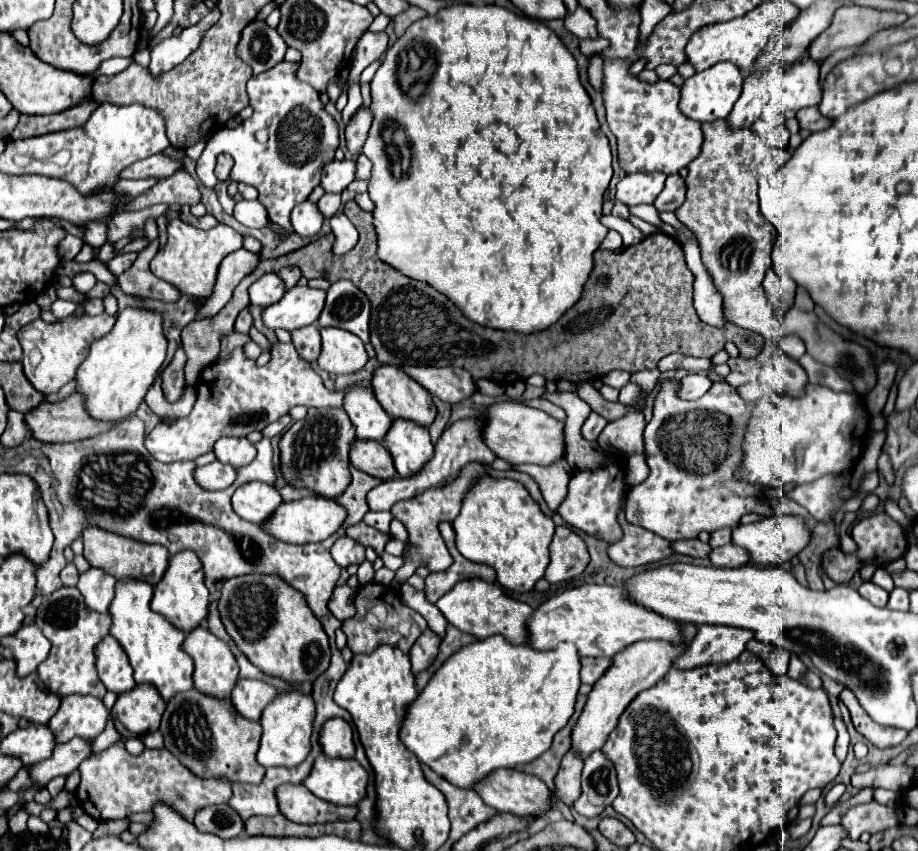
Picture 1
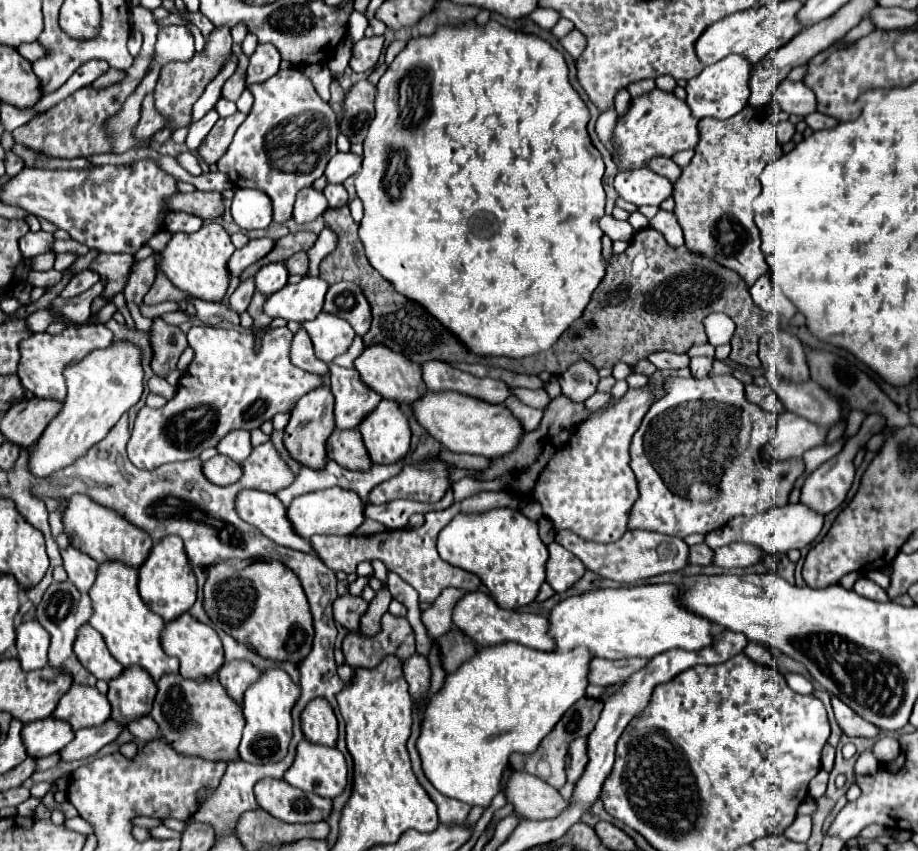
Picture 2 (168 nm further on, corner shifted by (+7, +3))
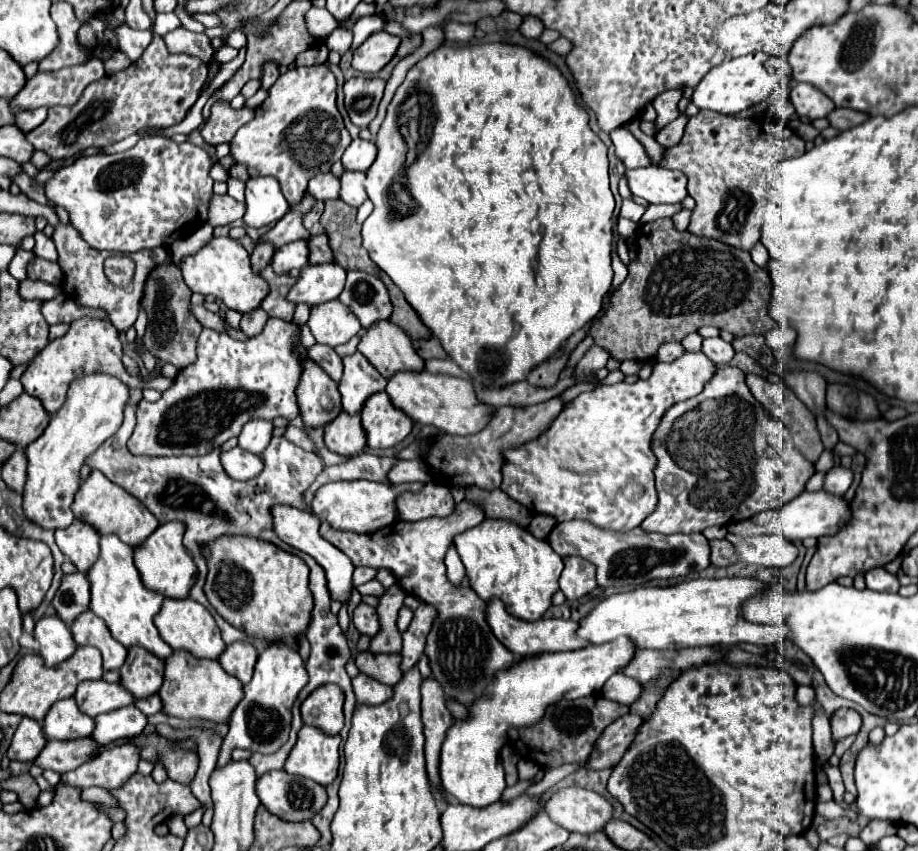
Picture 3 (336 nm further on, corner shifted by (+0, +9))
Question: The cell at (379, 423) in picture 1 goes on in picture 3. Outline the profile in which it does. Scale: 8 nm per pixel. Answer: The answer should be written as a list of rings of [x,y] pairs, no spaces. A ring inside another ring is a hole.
[[[359,351],[355,355],[343,357],[343,365],[345,365],[345,371],[343,371],[343,377],[341,377],[341,383],[339,383],[339,391],[341,391],[341,397],[343,397],[343,411],[349,413],[349,415],[357,415],[357,413],[361,413],[361,407],[365,405],[369,395],[385,391],[387,379],[383,375],[379,375],[377,369]]]

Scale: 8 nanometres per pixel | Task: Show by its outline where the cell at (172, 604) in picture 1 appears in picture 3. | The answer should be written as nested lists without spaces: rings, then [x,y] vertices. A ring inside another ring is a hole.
[[[169,521],[169,523],[159,525],[145,539],[145,543],[135,549],[135,565],[139,567],[145,587],[169,599],[189,597],[189,591],[197,581],[197,567],[181,543],[183,533],[185,533],[185,525],[181,521]]]

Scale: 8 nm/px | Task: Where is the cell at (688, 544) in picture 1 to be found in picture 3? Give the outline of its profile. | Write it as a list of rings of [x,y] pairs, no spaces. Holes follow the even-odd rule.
[[[719,539],[719,541],[709,541],[711,547],[711,565],[715,567],[729,567],[737,561],[735,557],[735,549],[727,539]]]

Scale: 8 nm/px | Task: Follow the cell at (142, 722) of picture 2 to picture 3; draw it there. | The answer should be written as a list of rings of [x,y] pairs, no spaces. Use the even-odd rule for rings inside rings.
[[[151,695],[151,697],[147,697],[147,699],[135,701],[135,705],[137,705],[137,707],[141,709],[141,713],[147,715],[147,717],[161,711],[161,699],[159,699],[159,695]]]

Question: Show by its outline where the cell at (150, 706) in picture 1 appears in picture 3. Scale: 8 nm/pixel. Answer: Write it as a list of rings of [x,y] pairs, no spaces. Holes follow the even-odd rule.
[[[131,647],[121,667],[121,685],[135,697],[147,699],[161,689],[163,661],[141,647]]]

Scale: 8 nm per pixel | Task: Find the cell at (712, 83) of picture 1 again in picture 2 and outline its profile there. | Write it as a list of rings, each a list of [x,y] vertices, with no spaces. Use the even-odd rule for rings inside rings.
[[[730,55],[710,67],[704,67],[704,71],[696,77],[692,77],[686,85],[686,103],[696,119],[714,117],[714,119],[730,119],[738,111],[742,111],[748,105],[750,97],[750,75],[754,65],[742,57],[742,55]]]

